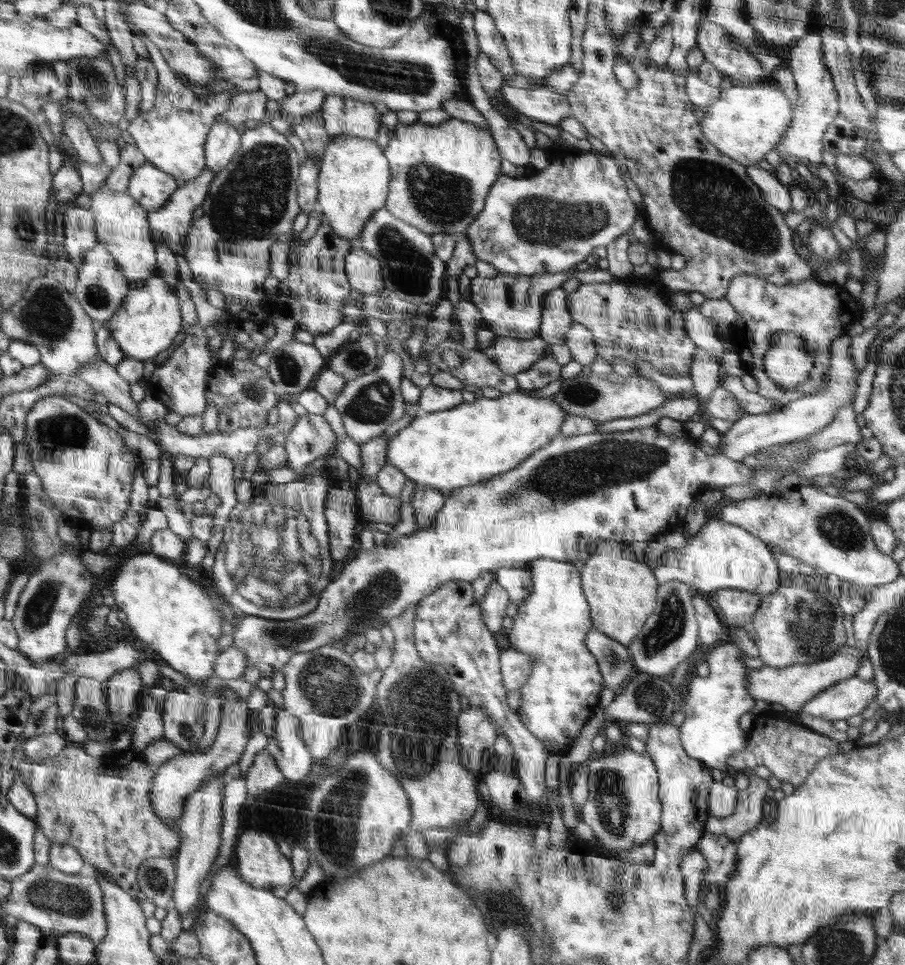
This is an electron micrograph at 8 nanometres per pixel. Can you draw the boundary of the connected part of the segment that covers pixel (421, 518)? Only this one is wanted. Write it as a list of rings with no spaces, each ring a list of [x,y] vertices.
[[[417,485],[410,504],[414,510],[414,520],[419,530],[430,528],[444,507],[446,498],[434,487]]]

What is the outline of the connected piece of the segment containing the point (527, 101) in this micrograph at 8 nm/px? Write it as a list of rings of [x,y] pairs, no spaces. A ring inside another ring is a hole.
[[[504,83],[501,96],[503,102],[518,114],[524,114],[536,121],[558,124],[563,118],[571,116],[567,97],[554,93],[546,86],[524,90]]]

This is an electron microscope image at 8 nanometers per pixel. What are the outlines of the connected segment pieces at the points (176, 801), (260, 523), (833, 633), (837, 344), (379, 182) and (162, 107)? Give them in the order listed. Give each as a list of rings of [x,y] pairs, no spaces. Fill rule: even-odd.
[[[244,699],[224,703],[221,708],[218,734],[208,750],[205,752],[187,751],[186,755],[178,755],[167,760],[156,770],[156,777],[151,786],[151,799],[161,821],[174,823],[177,826],[185,798],[198,790],[204,781],[221,776],[230,764],[238,763],[242,758],[246,742],[254,734],[248,724],[250,709],[246,706]]]
[[[318,472],[290,484],[280,484],[284,505],[264,494],[262,499],[251,498],[248,504],[237,503],[232,508],[227,539],[221,542],[215,555],[211,578],[218,592],[237,613],[288,621],[310,614],[317,607],[319,596],[335,575],[325,516],[328,490],[334,484],[334,481],[326,482],[324,475]]]
[[[783,576],[779,587],[762,597],[759,607],[752,618],[752,632],[758,638],[759,658],[764,667],[784,668],[793,664],[808,664],[830,658],[847,642],[842,614],[836,614],[836,604],[820,597],[821,577]]]
[[[847,334],[841,335],[831,342],[829,375],[827,385],[816,394],[806,395],[788,403],[780,411],[771,413],[749,414],[739,418],[730,429],[721,434],[720,452],[735,461],[742,461],[746,456],[754,454],[765,447],[800,440],[809,434],[824,430],[836,416],[856,396],[857,368],[851,353],[851,339]]]
[[[338,135],[326,146],[317,178],[318,209],[327,218],[332,230],[357,247],[364,223],[385,206],[389,193],[390,167],[383,150],[375,141]]]
[[[147,40],[145,44],[158,74],[158,86],[152,110],[141,112],[129,122],[129,141],[142,152],[147,163],[153,164],[162,172],[184,181],[196,178],[205,169],[204,148],[207,134],[218,114],[230,106],[230,92],[220,92],[202,100],[192,93],[192,89],[179,82],[154,44]]]

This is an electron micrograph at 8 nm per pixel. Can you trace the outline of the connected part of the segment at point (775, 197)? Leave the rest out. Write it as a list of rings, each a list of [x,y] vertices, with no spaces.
[[[758,165],[748,166],[747,176],[763,192],[768,204],[775,206],[782,214],[791,210],[790,189],[782,176],[775,176]]]

